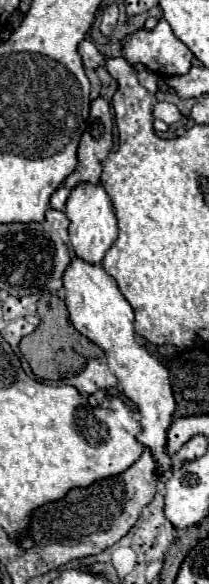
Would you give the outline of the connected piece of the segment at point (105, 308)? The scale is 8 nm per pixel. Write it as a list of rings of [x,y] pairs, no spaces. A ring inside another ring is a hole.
[[[73,255],[69,267],[63,273],[63,287],[65,287],[65,305],[69,309],[73,327],[105,351],[111,373],[119,379],[123,393],[139,407],[143,433],[137,439],[141,445],[153,451],[159,465],[159,473],[163,473],[165,469],[171,467],[171,459],[165,453],[165,433],[171,425],[175,411],[175,399],[171,393],[167,369],[161,365],[157,357],[153,357],[145,347],[141,347],[135,341],[133,309],[121,295],[115,279],[111,279],[111,275],[107,275],[107,271],[101,265],[87,263]]]

